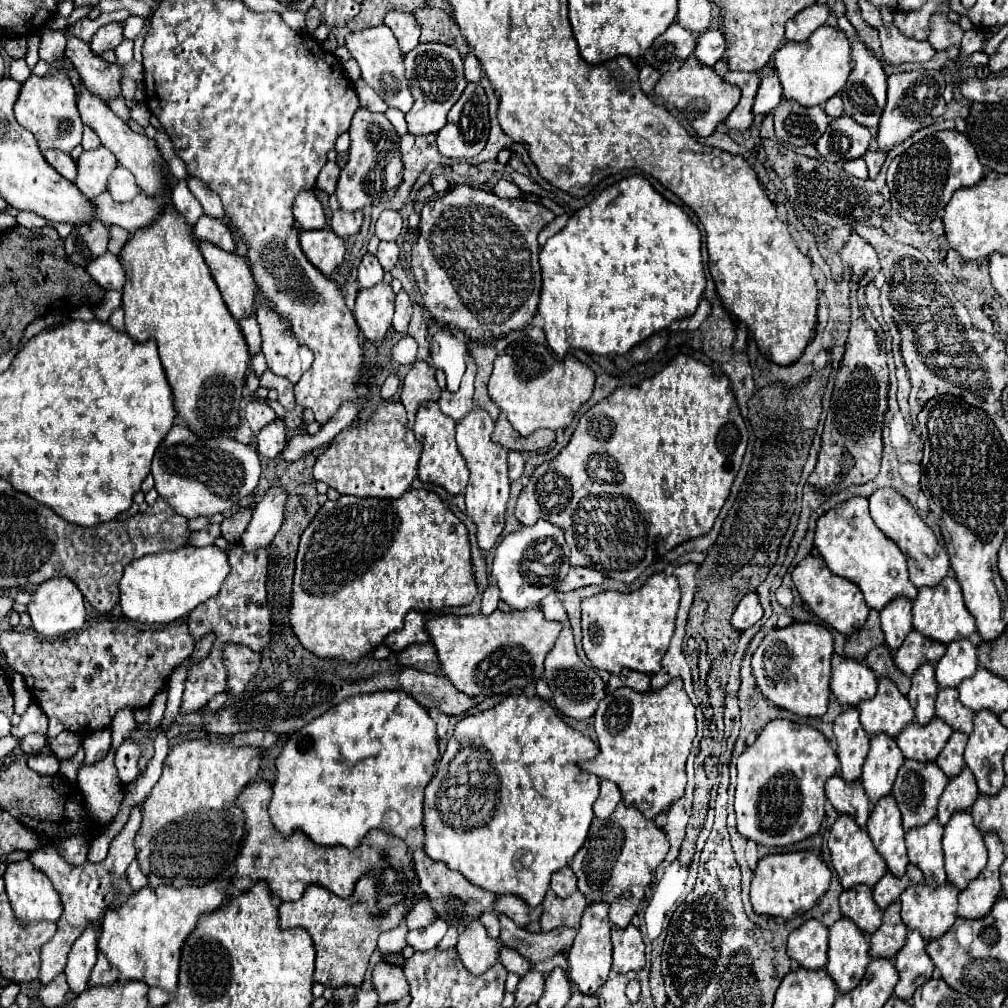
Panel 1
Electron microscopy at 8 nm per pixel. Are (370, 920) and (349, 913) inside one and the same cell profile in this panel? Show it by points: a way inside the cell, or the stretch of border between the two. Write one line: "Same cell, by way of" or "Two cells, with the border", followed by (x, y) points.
Same cell, by way of (359, 918)

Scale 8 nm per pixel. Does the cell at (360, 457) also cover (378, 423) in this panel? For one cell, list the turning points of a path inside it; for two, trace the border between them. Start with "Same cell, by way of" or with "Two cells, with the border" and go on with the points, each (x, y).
Same cell, by way of (361, 445)

